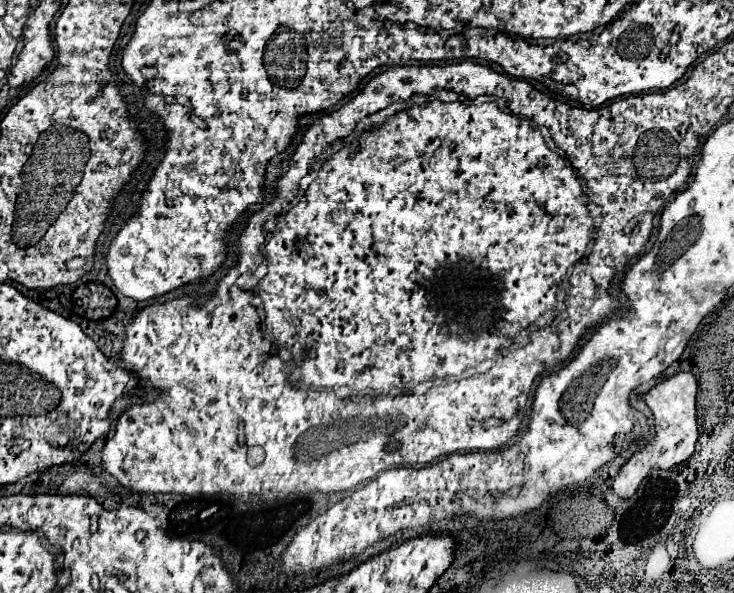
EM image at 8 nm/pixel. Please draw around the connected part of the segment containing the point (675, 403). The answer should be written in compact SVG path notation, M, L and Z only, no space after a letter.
M676 373L674 377L668 377L660 385L656 385L646 397L646 405L654 413L654 425L656 425L656 437L650 445L646 445L642 451L634 453L626 465L620 469L618 477L614 479L614 493L620 499L634 497L638 485L652 469L670 469L682 461L686 461L698 443L698 417L696 417L696 391L698 383L692 373Z

